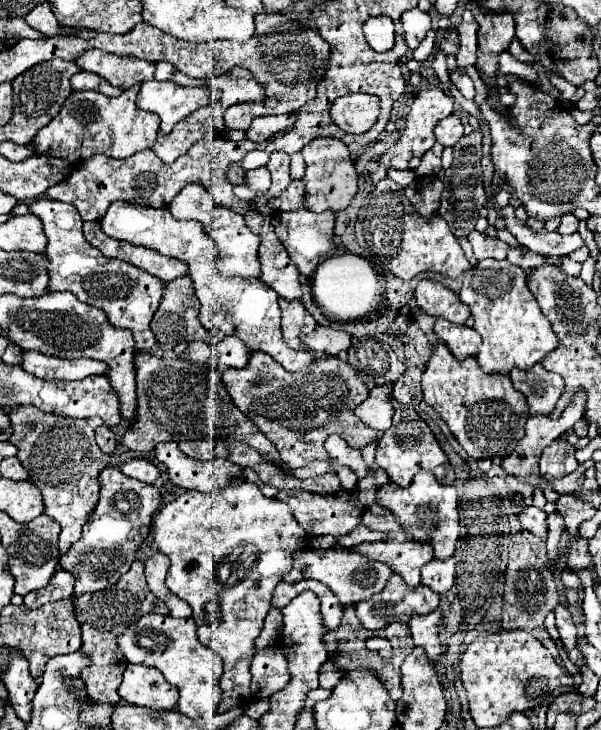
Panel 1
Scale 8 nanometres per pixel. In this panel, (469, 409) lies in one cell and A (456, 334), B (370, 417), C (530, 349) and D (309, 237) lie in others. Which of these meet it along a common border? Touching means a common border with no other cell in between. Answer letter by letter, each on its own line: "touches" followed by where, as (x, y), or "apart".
A: touches (452, 352)
B: apart
C: touches (489, 372)
D: apart

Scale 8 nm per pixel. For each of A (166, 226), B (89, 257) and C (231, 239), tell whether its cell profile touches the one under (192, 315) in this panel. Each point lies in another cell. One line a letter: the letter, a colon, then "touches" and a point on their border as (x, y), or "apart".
A: touches (199, 304)
B: touches (154, 314)
C: apart

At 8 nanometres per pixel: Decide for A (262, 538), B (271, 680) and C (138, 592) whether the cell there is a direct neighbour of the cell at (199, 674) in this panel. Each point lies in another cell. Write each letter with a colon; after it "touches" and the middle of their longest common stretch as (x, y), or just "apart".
A: touches (217, 656)
B: apart
C: touches (129, 628)

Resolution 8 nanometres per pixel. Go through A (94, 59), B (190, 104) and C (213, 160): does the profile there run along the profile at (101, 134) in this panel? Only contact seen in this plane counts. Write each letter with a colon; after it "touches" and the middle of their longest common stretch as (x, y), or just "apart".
A: touches (132, 86)
B: touches (147, 109)
C: touches (110, 156)

